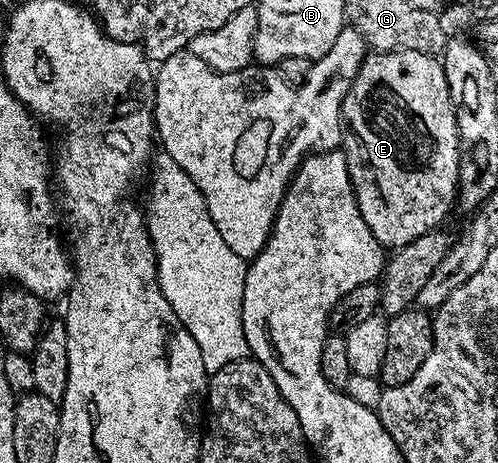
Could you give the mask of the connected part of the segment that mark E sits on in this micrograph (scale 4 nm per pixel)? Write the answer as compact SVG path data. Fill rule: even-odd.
M379 51L367 54L365 61L360 65L358 76L354 79L352 89L342 102L342 122L348 132L344 139L344 150L350 180L354 183L354 195L358 199L360 213L364 217L364 221L368 221L368 229L372 229L376 241L380 241L383 248L397 249L408 245L408 241L416 241L416 237L435 230L441 224L438 222L449 213L450 207L452 211L458 198L458 181L462 173L460 161L463 152L458 141L458 122L450 100L448 81L444 77L441 62L435 56L415 51Z

